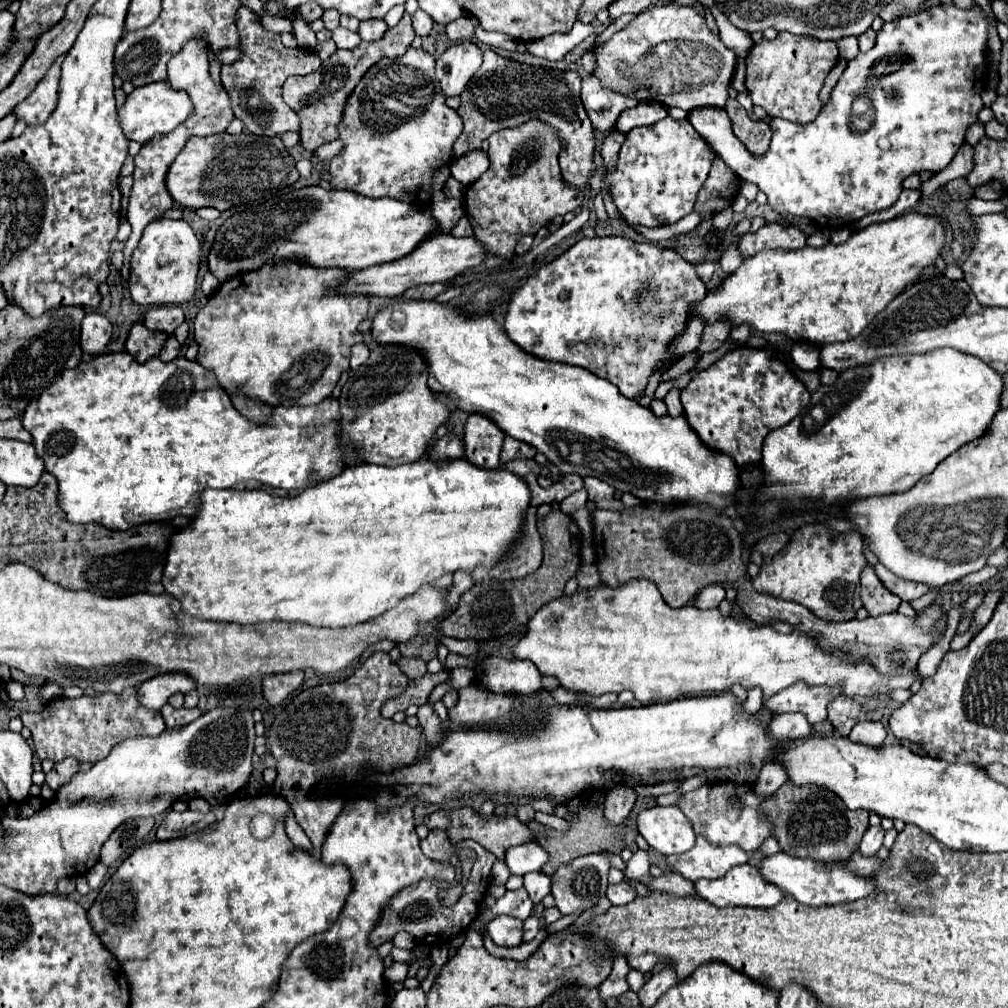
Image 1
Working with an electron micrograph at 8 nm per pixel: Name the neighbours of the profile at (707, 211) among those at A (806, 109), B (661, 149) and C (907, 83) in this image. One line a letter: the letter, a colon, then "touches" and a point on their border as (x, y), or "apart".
A: apart
B: touches (704, 182)
C: touches (729, 167)

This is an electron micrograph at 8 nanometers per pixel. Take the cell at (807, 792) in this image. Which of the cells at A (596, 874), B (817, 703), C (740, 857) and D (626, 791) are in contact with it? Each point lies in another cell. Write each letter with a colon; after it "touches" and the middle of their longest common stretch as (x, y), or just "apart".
A: apart
B: apart
C: apart
D: apart

